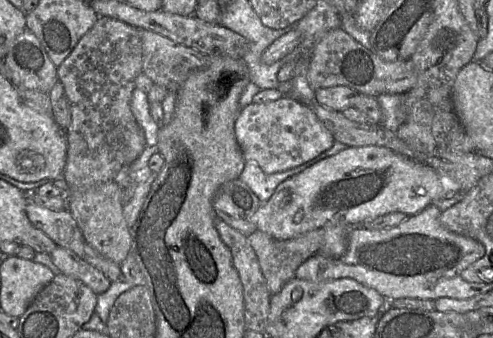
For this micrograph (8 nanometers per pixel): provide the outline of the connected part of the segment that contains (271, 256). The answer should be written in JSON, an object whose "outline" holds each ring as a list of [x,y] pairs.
{"outline":[[[318,228],[288,240],[278,240],[267,233],[256,230],[247,236],[254,249],[262,274],[271,295],[278,293],[282,287],[295,277],[297,268],[312,255],[316,254],[324,242],[325,230]]]}

